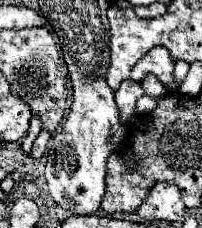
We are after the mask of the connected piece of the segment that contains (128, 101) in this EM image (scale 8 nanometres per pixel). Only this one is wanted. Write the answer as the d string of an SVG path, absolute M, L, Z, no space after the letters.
M123 81L121 87L115 91L115 101L121 111L121 121L129 123L137 113L135 113L135 103L143 95L143 89L137 81Z

